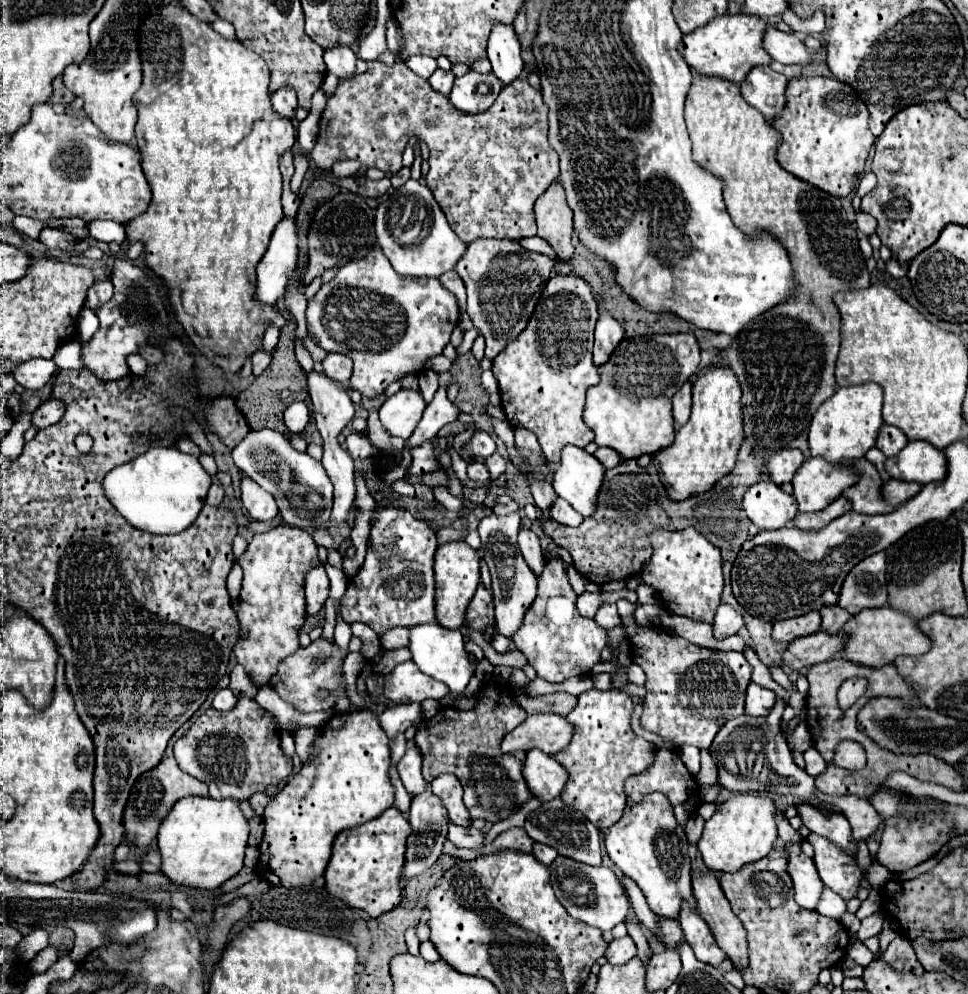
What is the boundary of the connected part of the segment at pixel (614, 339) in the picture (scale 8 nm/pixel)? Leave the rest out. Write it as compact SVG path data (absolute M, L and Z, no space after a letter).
M600 310L594 336L594 364L596 366L604 364L622 338L624 338L624 326L608 310Z

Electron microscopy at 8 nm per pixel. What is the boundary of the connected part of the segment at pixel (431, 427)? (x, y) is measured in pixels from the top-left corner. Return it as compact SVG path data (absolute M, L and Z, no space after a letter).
M438 388L432 404L424 410L424 416L422 416L420 424L416 426L414 434L408 438L406 448L408 448L408 446L416 448L416 446L420 446L424 440L434 438L442 426L446 426L446 424L450 424L450 422L456 420L458 412L460 412L460 410L446 398L446 388Z

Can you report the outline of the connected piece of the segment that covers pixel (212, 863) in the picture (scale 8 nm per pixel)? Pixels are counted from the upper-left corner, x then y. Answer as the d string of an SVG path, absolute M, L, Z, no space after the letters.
M206 796L182 798L164 818L158 832L162 874L180 886L216 890L240 872L248 846L248 834L248 820L240 810L238 800L214 800Z

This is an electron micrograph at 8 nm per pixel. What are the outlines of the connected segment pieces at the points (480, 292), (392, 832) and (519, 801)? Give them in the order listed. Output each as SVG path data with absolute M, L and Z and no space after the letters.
M478 238L468 244L456 264L456 272L466 284L468 316L486 338L486 358L496 358L498 352L526 328L542 288L552 276L554 264L550 256L528 252L512 240Z
M388 808L378 818L356 826L352 830L344 830L334 840L332 858L326 868L326 890L344 900L352 908L366 910L372 918L396 908L402 900L400 872L404 866L404 850L406 838L412 832L406 816L396 808Z
M480 692L472 710L442 706L434 718L422 720L416 732L416 748L422 754L422 774L432 782L440 774L452 772L464 786L464 804L472 820L482 818L488 824L500 822L522 808L532 792L522 776L526 752L504 754L500 742L506 732L524 722L526 712L514 704L514 692Z

